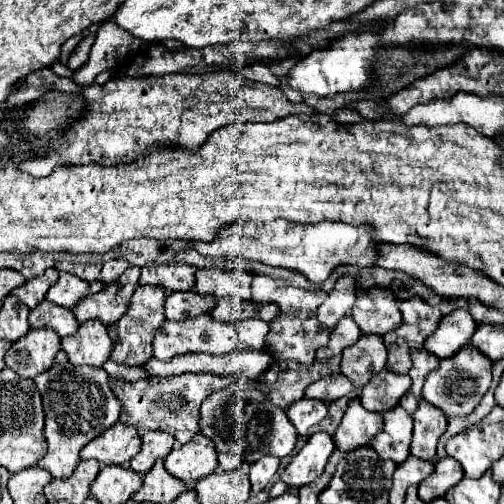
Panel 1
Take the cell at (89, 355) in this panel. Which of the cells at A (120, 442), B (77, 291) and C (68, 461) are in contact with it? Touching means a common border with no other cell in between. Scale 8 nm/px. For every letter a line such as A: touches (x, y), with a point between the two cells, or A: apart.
A: apart
B: apart
C: touches (84, 364)

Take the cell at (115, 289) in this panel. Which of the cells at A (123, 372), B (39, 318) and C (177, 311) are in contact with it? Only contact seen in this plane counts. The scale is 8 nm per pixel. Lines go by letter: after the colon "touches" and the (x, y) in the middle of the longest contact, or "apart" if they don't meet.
A: apart
B: touches (74, 317)
C: apart

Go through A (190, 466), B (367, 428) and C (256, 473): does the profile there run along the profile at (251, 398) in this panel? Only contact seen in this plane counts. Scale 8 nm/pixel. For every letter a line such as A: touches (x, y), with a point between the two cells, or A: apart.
A: touches (211, 441)
B: apart
C: touches (264, 456)

